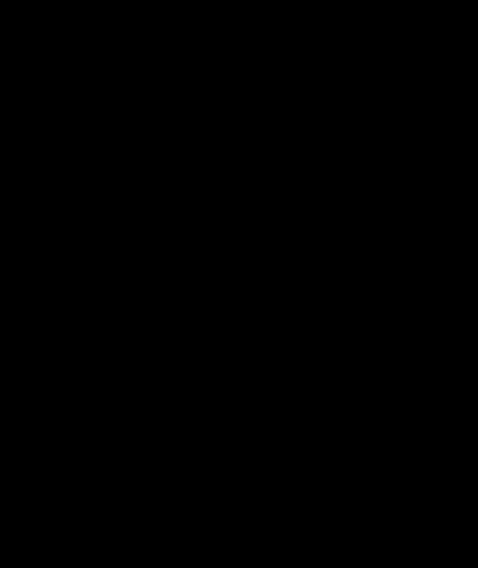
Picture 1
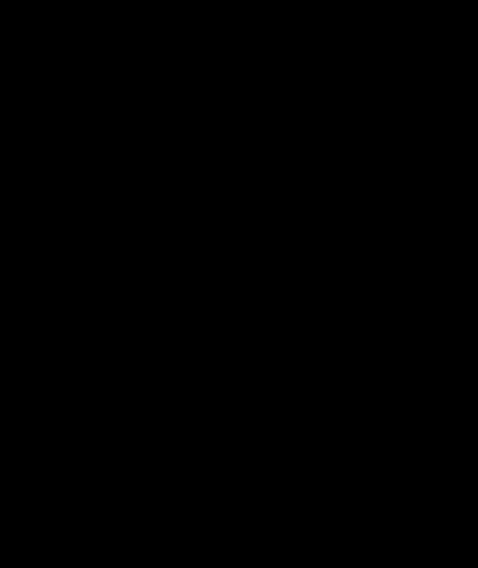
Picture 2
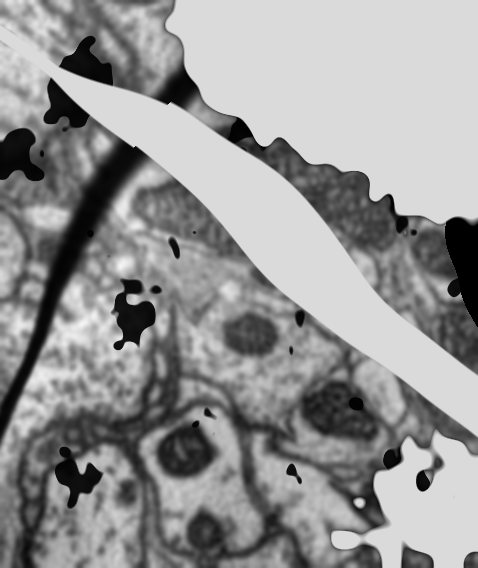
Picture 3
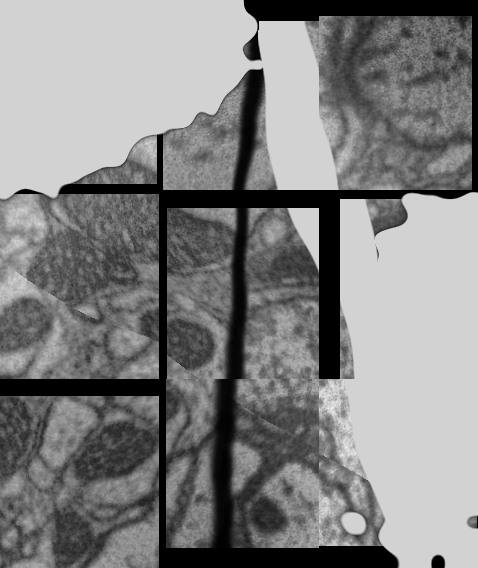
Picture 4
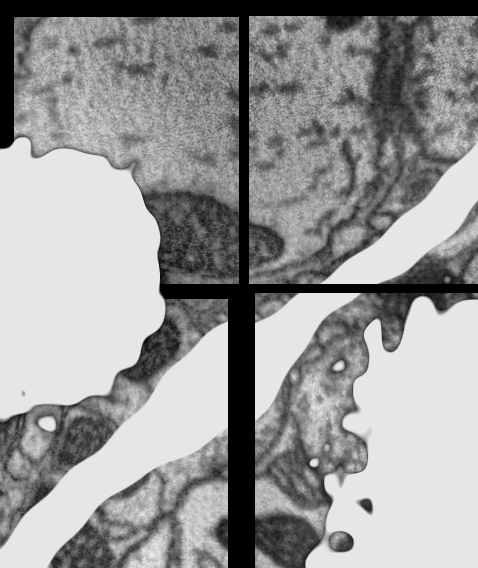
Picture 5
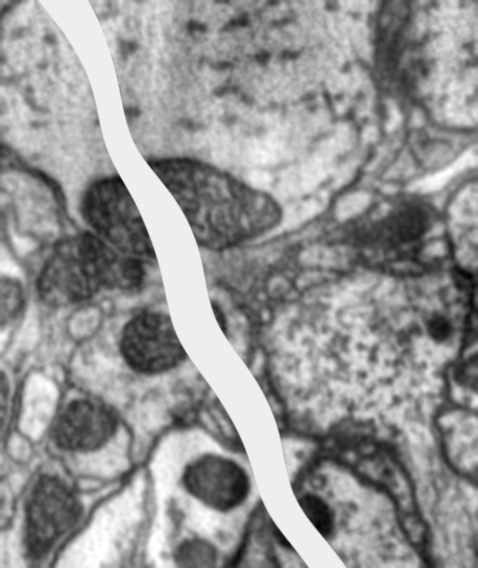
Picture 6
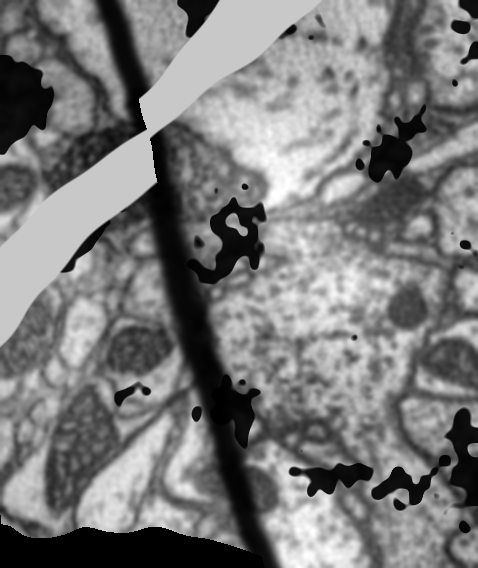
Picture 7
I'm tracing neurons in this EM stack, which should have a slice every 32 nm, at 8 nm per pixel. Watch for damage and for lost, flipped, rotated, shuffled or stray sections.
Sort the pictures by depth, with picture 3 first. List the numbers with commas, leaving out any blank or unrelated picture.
3, 4, 6, 5, 7

